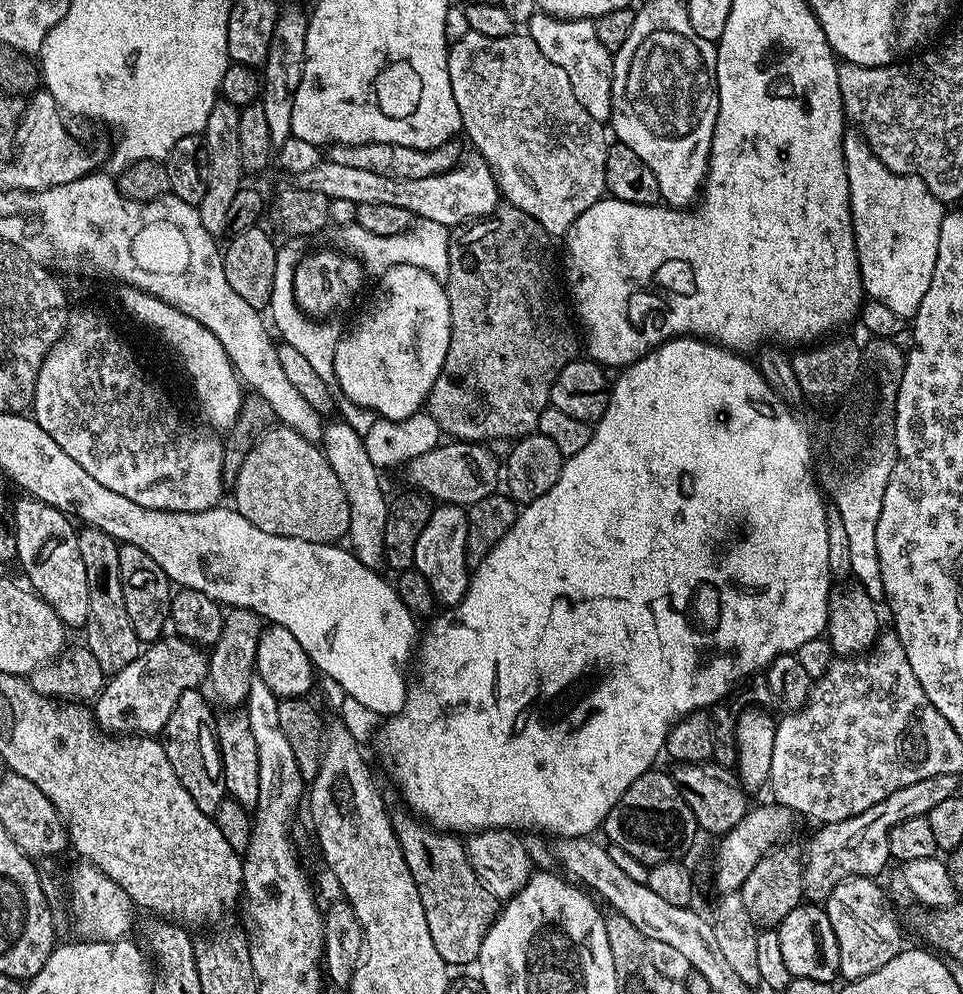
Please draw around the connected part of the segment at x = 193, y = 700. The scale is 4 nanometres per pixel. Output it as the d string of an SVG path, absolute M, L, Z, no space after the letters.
M186 689L172 709L169 720L162 731L162 743L178 782L186 786L186 794L194 798L194 806L202 814L215 817L218 806L226 798L226 789L222 783L222 765L220 749L216 747L216 733L213 728L214 712L208 709L208 700L203 691Z

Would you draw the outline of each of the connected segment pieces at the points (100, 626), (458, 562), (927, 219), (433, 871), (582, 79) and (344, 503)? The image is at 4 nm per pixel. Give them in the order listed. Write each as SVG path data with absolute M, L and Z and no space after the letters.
M81 527L76 537L76 552L82 554L84 585L90 598L90 610L86 617L86 629L88 628L86 647L97 659L98 666L104 674L120 672L128 663L140 658L142 653L142 642L136 637L123 598L122 571L118 566L120 547L113 536L100 528Z
M442 502L433 507L429 522L424 526L416 542L413 565L430 582L437 601L447 607L459 602L468 589L470 569L465 562L467 529L467 509L457 503Z
M845 135L844 164L848 167L848 197L852 202L852 223L856 229L856 257L860 259L860 277L864 283L865 293L867 293L871 299L877 300L886 306L887 309L895 312L895 314L907 318L915 317L918 306L922 306L922 298L926 298L926 290L930 290L930 278L934 278L934 266L938 258L938 238L940 237L942 222L946 215L945 201L940 200L936 196L932 196L930 190L924 185L924 181L921 180L919 176L915 174L905 174L903 172L891 172L877 156L872 154L872 149L864 143L859 135Z
M420 824L399 825L398 835L400 849L418 886L418 898L422 898L422 910L426 910L426 926L430 926L434 950L449 966L479 961L482 942L498 919L498 900L472 868L467 847L459 844L455 835L441 834Z
M537 10L526 25L527 35L554 62L554 66L562 66L566 70L566 78L570 78L570 86L574 86L574 98L582 102L582 110L590 114L590 118L601 122L612 119L612 62L613 53L598 42L596 25L592 20L557 20L547 12Z
M283 426L269 427L246 454L234 487L234 507L258 530L286 538L329 543L332 531L348 519L348 499L323 451L315 443Z

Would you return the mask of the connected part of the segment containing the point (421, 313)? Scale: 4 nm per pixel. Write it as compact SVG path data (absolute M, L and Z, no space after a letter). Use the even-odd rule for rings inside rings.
M390 264L387 269L379 273L380 281L376 284L376 289L372 292L372 297L368 300L368 305L364 308L360 320L356 320L343 333L340 341L337 342L337 352L334 354L334 370L336 371L336 383L339 390L345 392L356 404L361 404L364 408L373 408L374 413L391 417L396 420L407 419L411 415L419 413L425 407L427 392L432 388L434 382L444 370L444 359L450 346L450 330L452 329L452 315L450 314L450 302L445 285L431 273L410 264Z

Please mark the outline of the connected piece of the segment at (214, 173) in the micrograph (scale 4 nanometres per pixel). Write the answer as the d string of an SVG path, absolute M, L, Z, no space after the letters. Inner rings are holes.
M229 100L217 101L211 108L210 118L204 131L205 147L208 150L207 186L197 212L208 233L218 236L226 230L226 211L238 190L242 187L246 169L239 145L240 108Z

